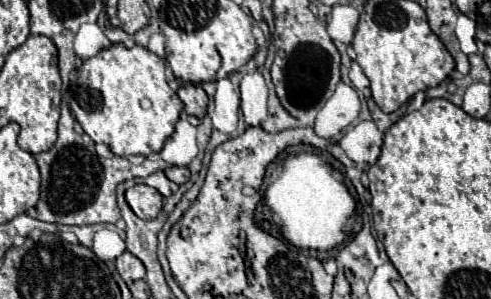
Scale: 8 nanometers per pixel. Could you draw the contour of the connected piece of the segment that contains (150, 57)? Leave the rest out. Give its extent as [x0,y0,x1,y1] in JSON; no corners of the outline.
[70,43,184,157]

